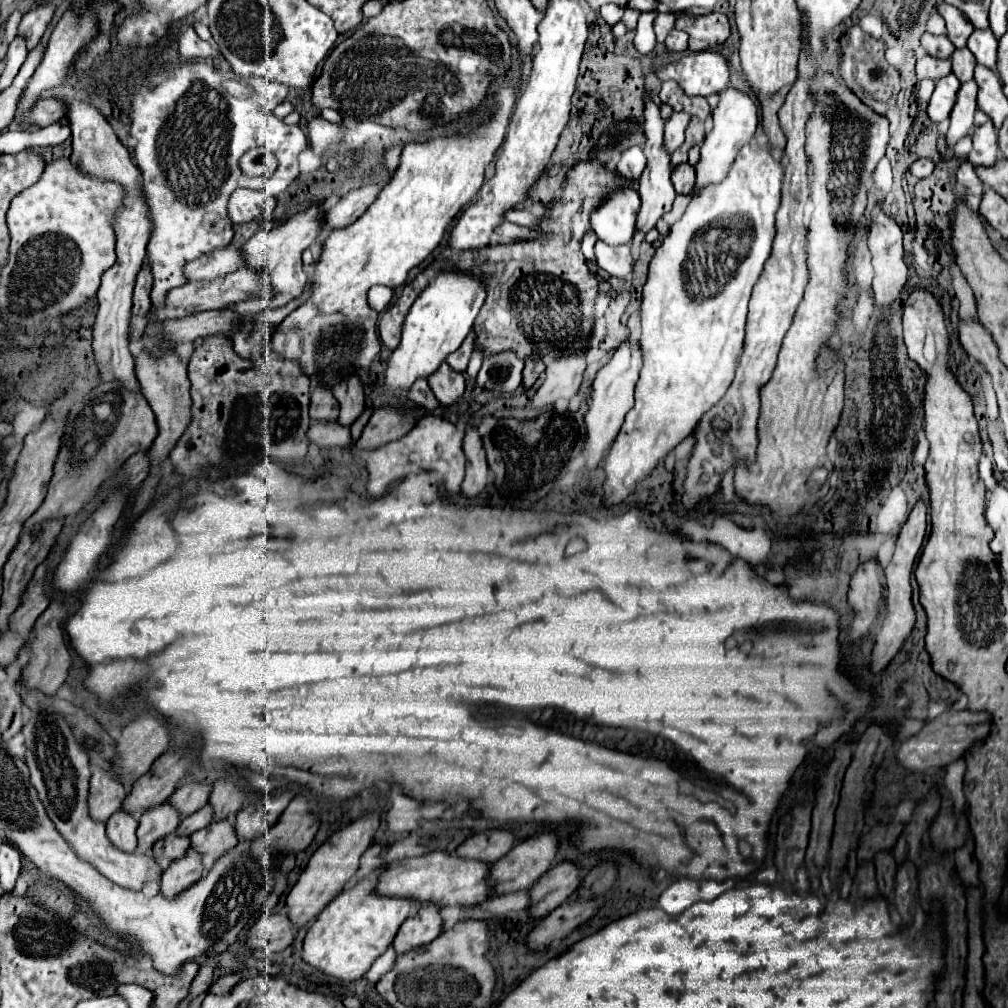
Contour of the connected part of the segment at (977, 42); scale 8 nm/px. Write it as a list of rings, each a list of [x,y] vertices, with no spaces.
[[[991,28],[987,30],[975,30],[969,36],[967,48],[973,52],[973,56],[977,58],[979,64],[993,68],[995,60],[997,60],[997,38],[993,36]]]

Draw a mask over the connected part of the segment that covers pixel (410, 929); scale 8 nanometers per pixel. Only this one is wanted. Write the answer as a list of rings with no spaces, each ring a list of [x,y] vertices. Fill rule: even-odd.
[[[427,902],[427,904],[421,904],[419,910],[401,924],[393,940],[393,946],[397,954],[405,954],[413,948],[433,942],[441,934],[441,930],[443,930],[441,906]]]

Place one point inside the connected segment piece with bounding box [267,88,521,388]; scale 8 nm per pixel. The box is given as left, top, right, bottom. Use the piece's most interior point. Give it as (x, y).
(331, 336)

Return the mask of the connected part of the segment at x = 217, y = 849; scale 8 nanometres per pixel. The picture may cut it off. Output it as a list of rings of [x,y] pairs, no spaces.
[[[225,818],[219,822],[211,822],[209,826],[197,830],[191,836],[191,846],[197,848],[201,854],[211,854],[215,858],[223,856],[229,848],[237,846],[237,832],[235,832],[235,820]]]

